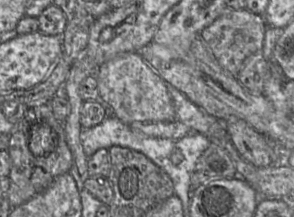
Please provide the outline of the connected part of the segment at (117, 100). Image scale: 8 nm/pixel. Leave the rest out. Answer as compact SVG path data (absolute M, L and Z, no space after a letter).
M138 52L121 53L97 68L101 99L113 108L114 116L126 124L175 121L175 108L167 83Z

